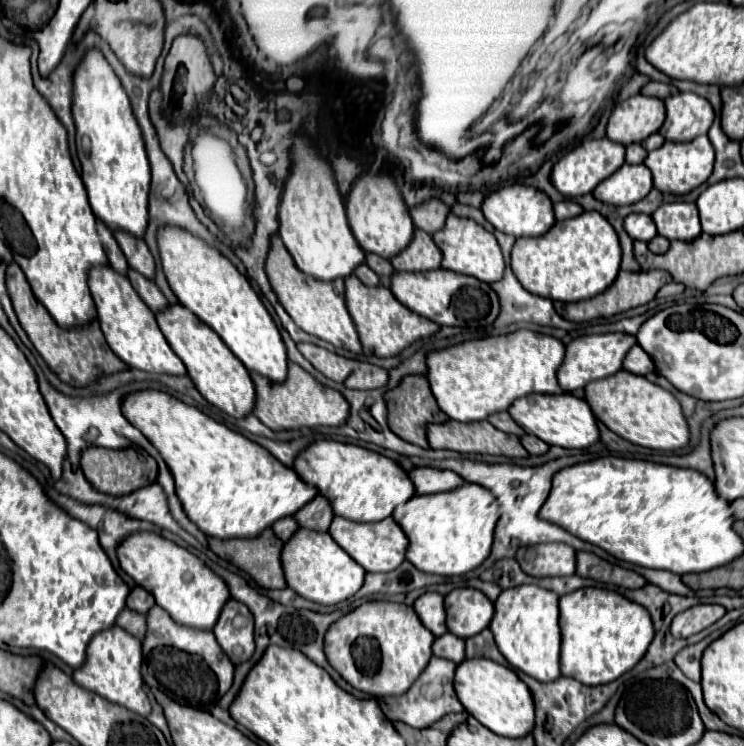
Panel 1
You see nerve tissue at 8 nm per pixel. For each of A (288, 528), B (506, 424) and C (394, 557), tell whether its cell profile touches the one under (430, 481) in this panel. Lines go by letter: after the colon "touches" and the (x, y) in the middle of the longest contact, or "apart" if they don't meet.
A: apart
B: apart
C: apart

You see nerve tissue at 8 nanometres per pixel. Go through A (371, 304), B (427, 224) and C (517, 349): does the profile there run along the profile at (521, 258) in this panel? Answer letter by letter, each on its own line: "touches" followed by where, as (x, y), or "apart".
A: apart
B: apart
C: apart

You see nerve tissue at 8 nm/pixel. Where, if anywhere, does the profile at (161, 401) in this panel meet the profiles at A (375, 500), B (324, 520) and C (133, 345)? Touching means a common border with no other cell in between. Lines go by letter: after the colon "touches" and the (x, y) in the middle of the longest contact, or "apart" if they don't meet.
A: touches (305, 481)
B: touches (305, 505)
C: apart

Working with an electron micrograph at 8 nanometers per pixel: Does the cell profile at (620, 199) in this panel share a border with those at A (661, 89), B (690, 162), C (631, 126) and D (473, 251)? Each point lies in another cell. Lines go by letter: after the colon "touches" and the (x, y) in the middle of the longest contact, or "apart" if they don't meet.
A: apart
B: touches (650, 173)
C: apart
D: apart

